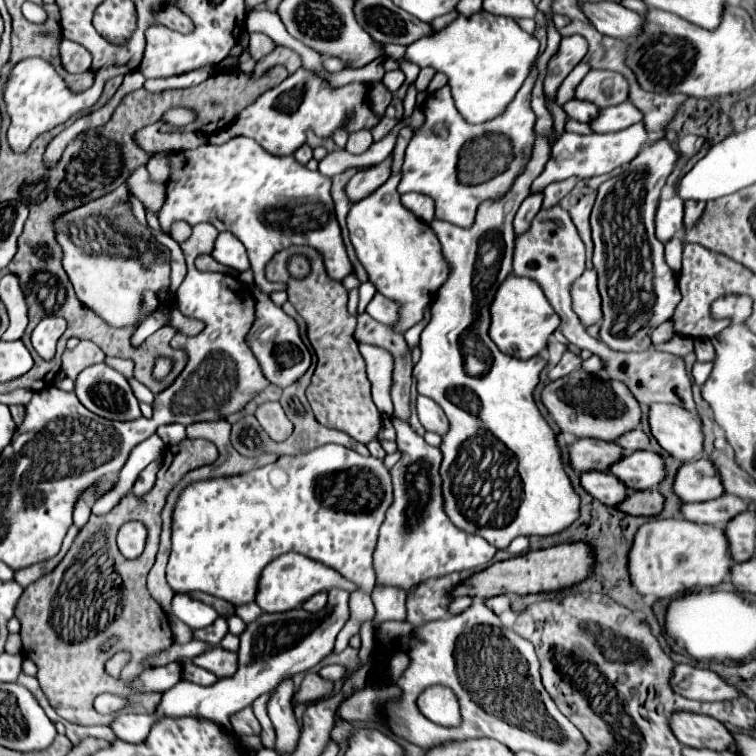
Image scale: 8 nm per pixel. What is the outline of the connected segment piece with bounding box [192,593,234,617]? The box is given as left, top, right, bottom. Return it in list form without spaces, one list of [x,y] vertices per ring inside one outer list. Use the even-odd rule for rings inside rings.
[[[192,593],[192,597],[200,599],[200,601],[208,603],[208,605],[212,605],[218,611],[218,615],[224,615],[224,617],[234,615],[234,605],[228,603],[228,601],[224,601],[224,599],[218,599],[218,597],[212,597],[212,595],[206,595],[206,593]]]

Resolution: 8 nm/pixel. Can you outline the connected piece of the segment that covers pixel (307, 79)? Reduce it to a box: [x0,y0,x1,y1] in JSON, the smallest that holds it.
[209,69,378,155]

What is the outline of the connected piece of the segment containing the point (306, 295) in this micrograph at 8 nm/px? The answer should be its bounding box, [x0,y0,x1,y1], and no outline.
[266,247,380,443]

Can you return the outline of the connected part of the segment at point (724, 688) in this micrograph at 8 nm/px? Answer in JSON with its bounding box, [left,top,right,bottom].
[668,663,742,701]

